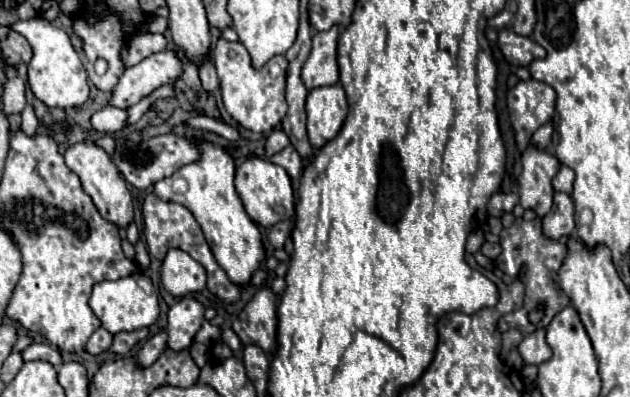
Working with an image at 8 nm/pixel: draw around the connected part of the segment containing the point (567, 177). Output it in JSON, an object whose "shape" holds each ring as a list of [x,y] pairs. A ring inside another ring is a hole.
{"shape":[[[561,166],[559,168],[559,174],[553,178],[553,188],[557,192],[565,192],[565,194],[571,194],[573,190],[573,180],[575,180],[575,172],[567,166]]]}

